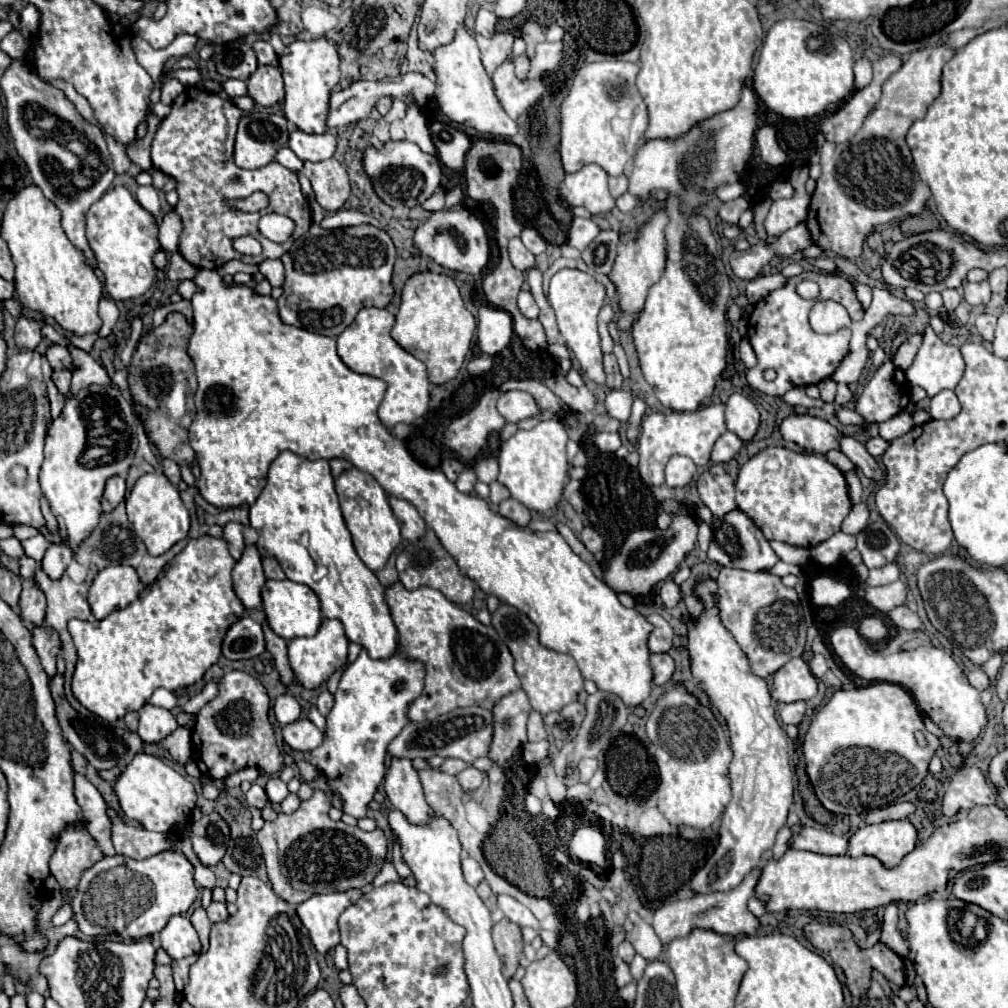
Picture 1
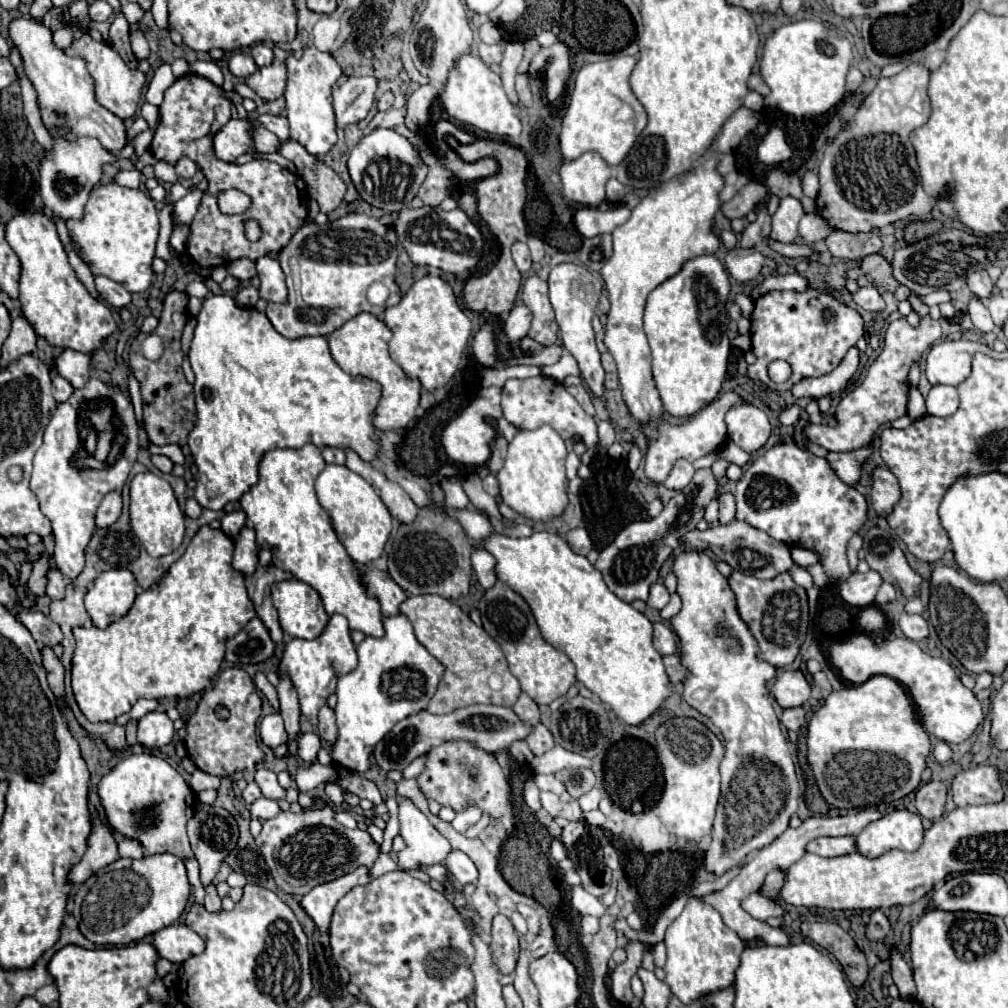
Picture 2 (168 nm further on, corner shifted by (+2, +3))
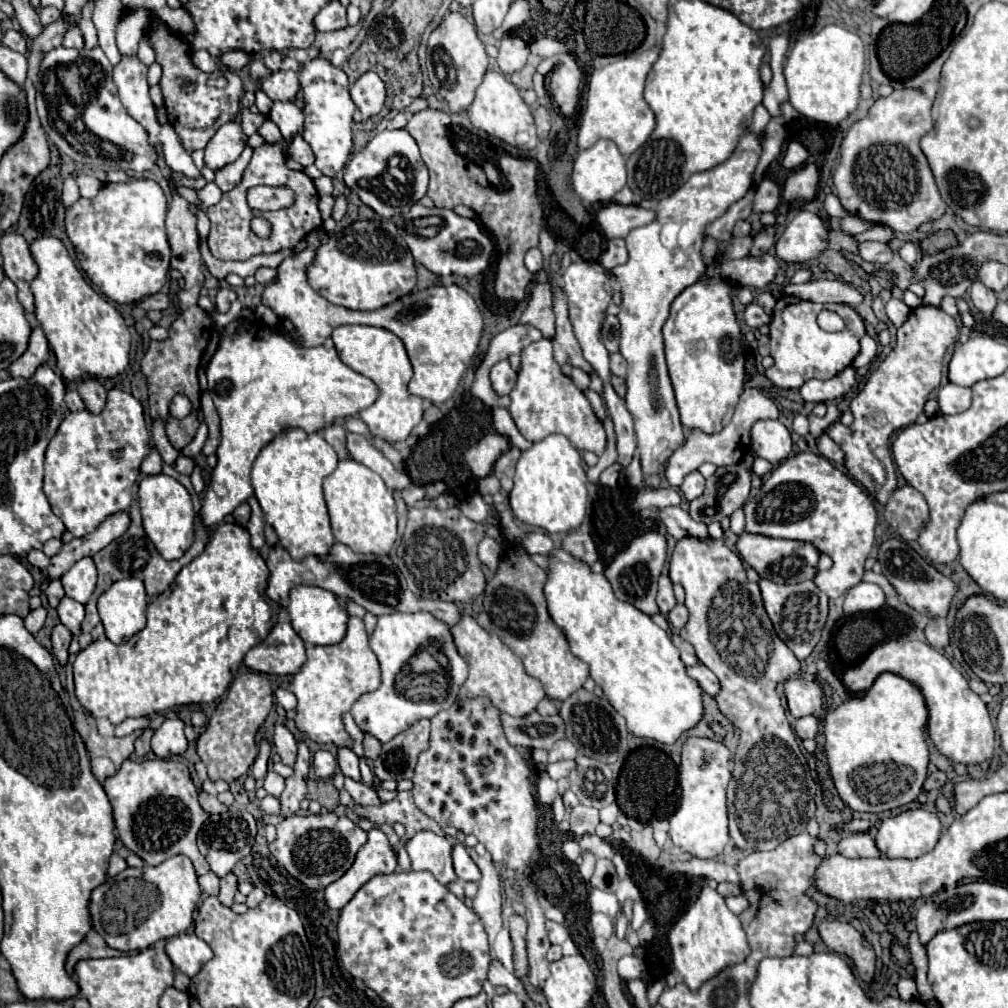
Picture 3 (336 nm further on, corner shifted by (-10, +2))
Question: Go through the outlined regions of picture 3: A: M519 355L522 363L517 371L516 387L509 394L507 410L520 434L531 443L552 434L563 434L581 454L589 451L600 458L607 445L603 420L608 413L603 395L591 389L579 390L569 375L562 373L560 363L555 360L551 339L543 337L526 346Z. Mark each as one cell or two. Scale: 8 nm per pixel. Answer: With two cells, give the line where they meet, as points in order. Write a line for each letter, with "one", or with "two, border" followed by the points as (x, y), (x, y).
A: two, border (584, 391), (583, 394), (589, 401), (595, 415), (602, 421)

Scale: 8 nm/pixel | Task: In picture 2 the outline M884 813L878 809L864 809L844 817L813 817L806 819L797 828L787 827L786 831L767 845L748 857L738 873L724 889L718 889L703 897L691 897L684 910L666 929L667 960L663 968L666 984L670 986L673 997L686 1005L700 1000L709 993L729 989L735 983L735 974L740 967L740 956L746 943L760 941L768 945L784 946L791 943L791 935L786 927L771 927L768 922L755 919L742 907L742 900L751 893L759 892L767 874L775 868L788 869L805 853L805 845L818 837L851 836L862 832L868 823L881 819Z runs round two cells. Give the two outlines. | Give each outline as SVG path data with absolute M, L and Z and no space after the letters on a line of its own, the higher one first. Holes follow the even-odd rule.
M864 809L860 813L852 813L852 815L846 815L844 817L835 817L831 814L829 817L813 817L812 819L806 819L797 828L787 827L786 831L776 838L771 845L767 845L759 851L748 857L745 864L741 865L740 873L738 873L724 889L718 889L699 897L702 902L712 905L718 913L722 916L722 922L727 927L736 932L738 937L746 943L754 943L754 941L760 941L767 943L768 945L784 946L791 943L791 935L788 933L786 927L771 927L768 922L761 919L755 919L752 915L749 915L742 907L742 900L750 896L751 893L759 892L761 886L765 881L767 874L775 868L788 869L789 865L796 863L798 859L801 859L805 853L805 845L812 839L818 837L836 837L836 836L851 836L855 837L862 832L862 829L868 825L868 823L881 819L884 813L881 813L878 809Z
M696 896L689 899L684 910L670 923L663 942L667 952L664 979L670 986L673 997L686 1005L709 993L733 986L746 944L722 922L722 916L712 905L702 902Z

